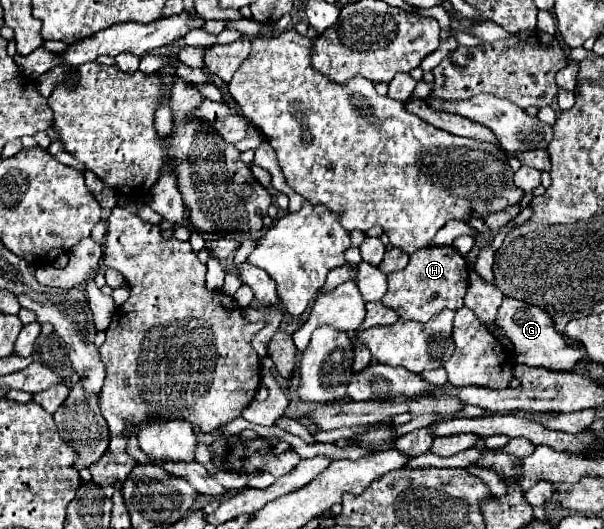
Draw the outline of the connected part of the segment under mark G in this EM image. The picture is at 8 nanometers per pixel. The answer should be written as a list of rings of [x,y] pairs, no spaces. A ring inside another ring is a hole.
[[[504,298],[502,306],[498,308],[496,322],[498,322],[498,326],[502,326],[502,332],[514,344],[514,348],[516,348],[514,358],[520,364],[538,366],[538,368],[546,368],[546,370],[554,370],[554,372],[570,372],[578,362],[584,360],[586,352],[584,352],[582,342],[570,344],[570,340],[566,336],[556,332],[552,316],[548,312],[544,312],[542,308],[530,306],[516,298]]]

